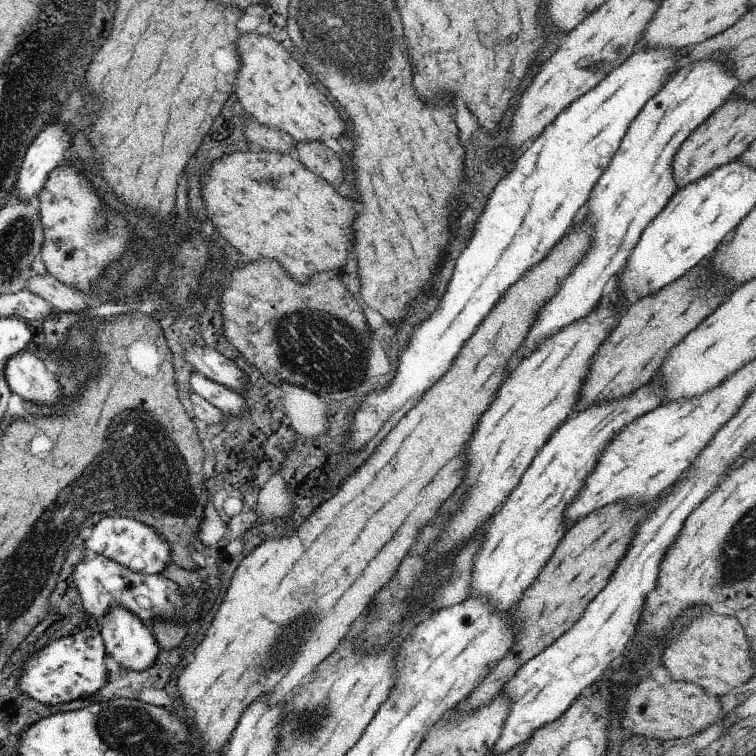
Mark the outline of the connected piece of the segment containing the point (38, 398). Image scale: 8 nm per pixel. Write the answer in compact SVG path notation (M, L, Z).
M32 350L13 355L6 363L5 377L12 393L36 406L54 406L62 400L62 386Z

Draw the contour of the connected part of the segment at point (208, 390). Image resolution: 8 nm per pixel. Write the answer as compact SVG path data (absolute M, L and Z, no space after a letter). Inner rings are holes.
M200 373L192 376L190 391L196 390L198 396L204 398L213 404L216 408L224 410L226 414L232 416L240 416L244 410L248 410L246 400L240 396L235 390L228 390L220 383L216 384L213 380L206 378Z

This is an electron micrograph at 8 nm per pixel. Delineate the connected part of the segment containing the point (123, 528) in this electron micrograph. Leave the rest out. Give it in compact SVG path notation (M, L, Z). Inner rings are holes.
M106 517L95 524L94 532L83 544L86 552L104 555L118 564L137 573L157 575L167 568L171 560L171 548L168 541L153 530L151 526L132 517Z

